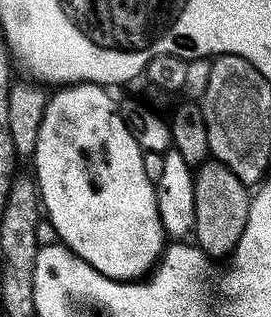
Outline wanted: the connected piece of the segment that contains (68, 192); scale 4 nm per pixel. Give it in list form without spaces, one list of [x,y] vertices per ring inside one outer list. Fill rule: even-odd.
[[[68,84],[57,89],[58,92],[49,97],[44,110],[44,122],[40,122],[40,138],[36,138],[36,150],[32,157],[34,169],[33,175],[38,182],[38,194],[44,216],[50,219],[54,232],[59,241],[70,248],[84,262],[91,264],[100,274],[104,274],[113,280],[136,280],[145,277],[158,263],[164,251],[164,233],[160,222],[160,210],[158,209],[158,193],[155,181],[145,173],[143,150],[132,138],[128,130],[123,113],[114,109],[114,100],[109,96],[107,89],[100,84]]]

